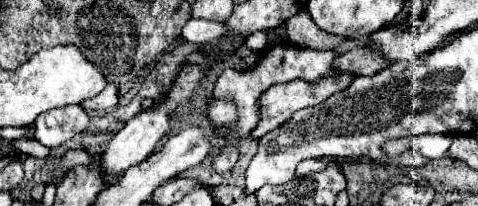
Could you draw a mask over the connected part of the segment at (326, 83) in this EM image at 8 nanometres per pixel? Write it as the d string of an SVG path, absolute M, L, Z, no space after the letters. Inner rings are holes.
M330 75L330 77L322 77L322 79L316 79L314 83L310 81L292 81L292 83L280 83L280 85L274 85L270 87L268 91L262 93L262 99L258 99L258 107L262 107L262 119L258 121L258 127L254 131L254 135L250 135L252 139L260 139L262 135L266 135L268 131L280 127L282 123L286 123L296 111L300 109L306 109L306 107L314 107L322 101L326 101L330 95L334 95L336 91L342 91L350 85L354 77L352 75Z

